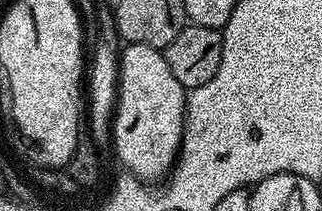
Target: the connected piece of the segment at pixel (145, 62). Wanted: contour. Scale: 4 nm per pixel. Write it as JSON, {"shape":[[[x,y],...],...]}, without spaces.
{"shape":[[[126,44],[121,49],[112,147],[118,151],[127,173],[140,180],[158,182],[173,168],[180,151],[182,131],[186,129],[187,95],[187,89],[176,82],[159,49],[143,44]]]}

